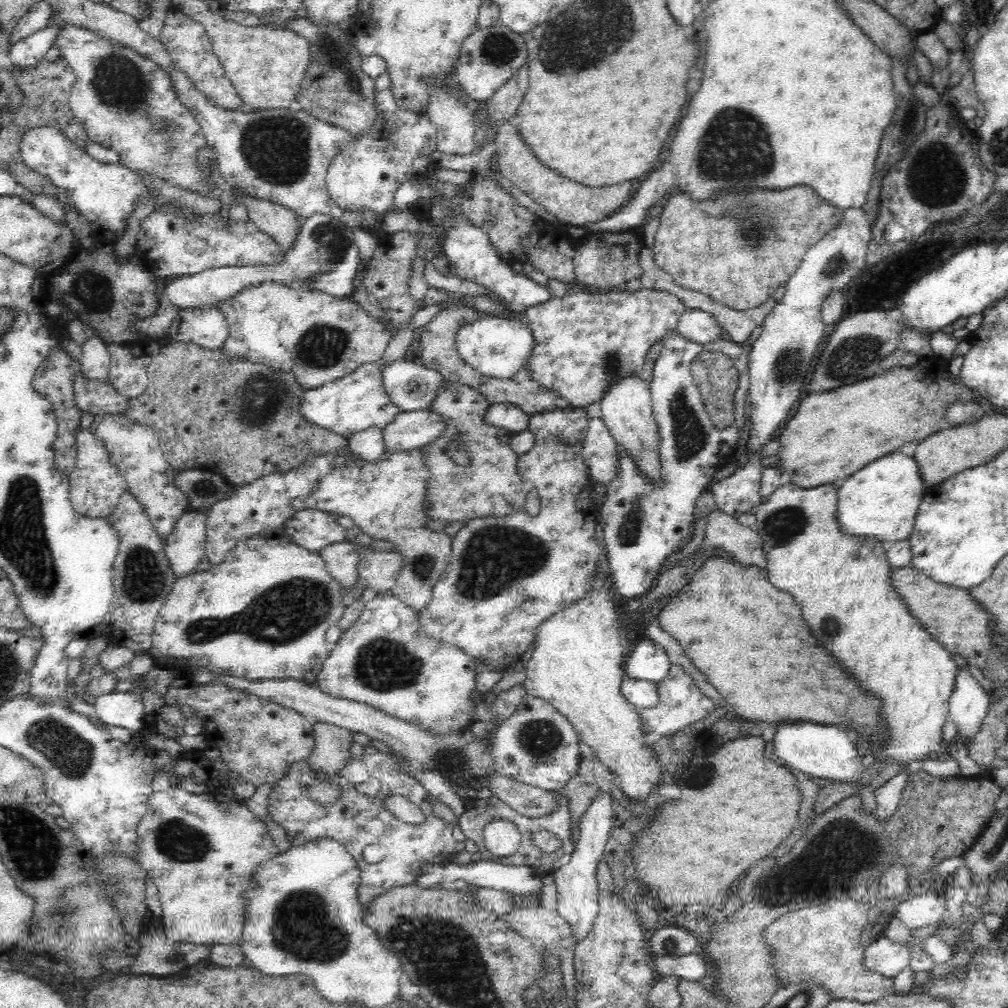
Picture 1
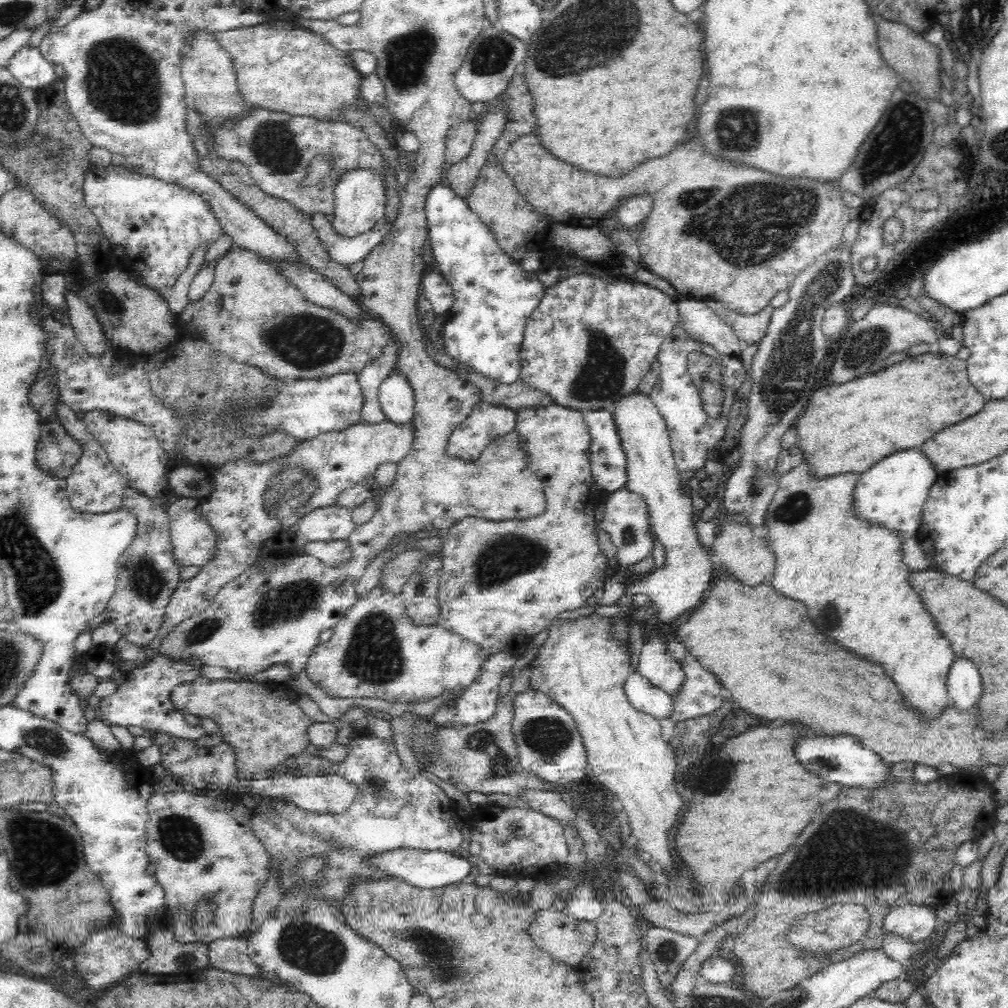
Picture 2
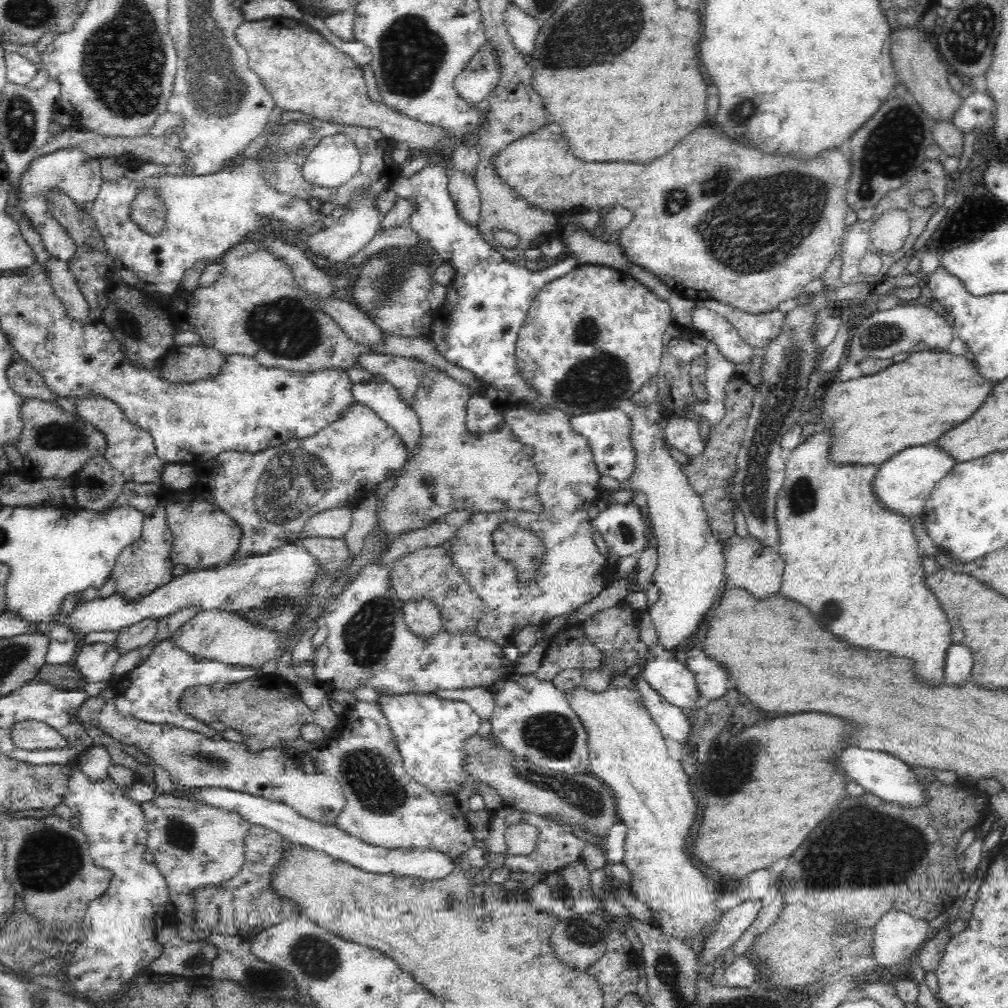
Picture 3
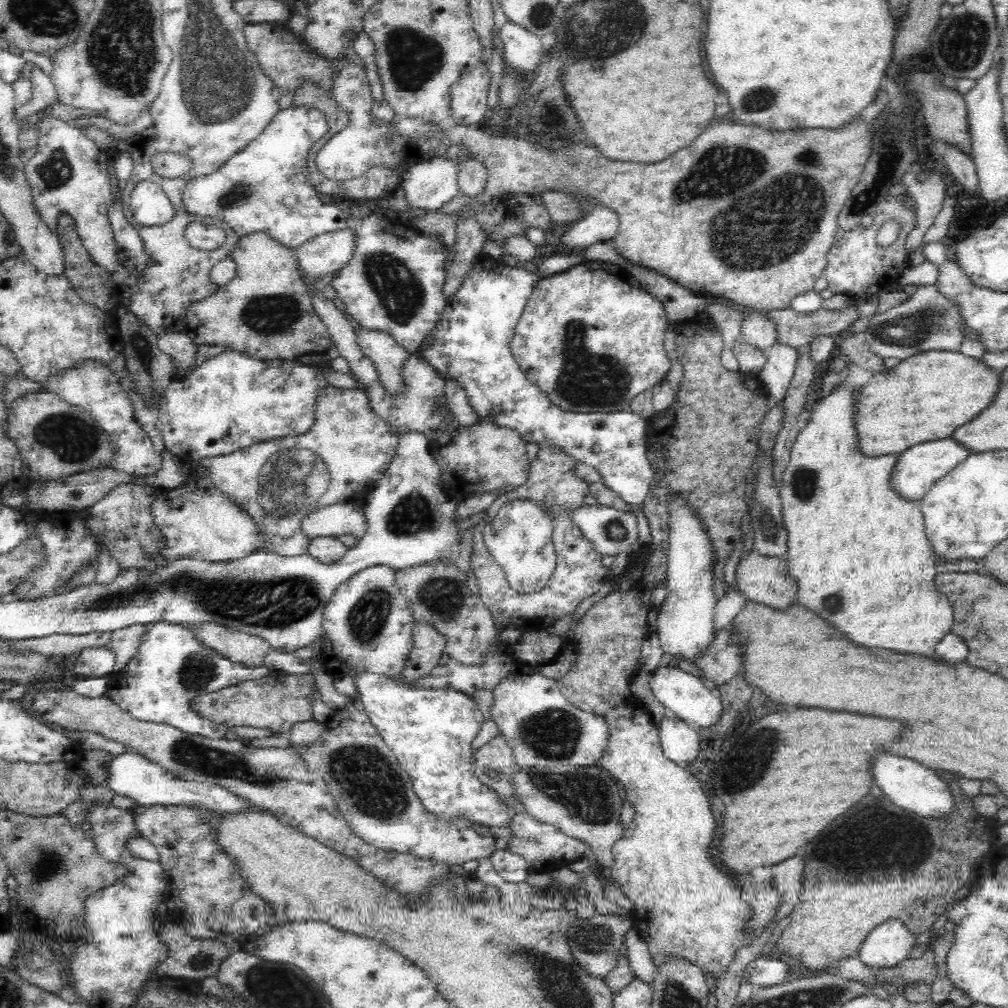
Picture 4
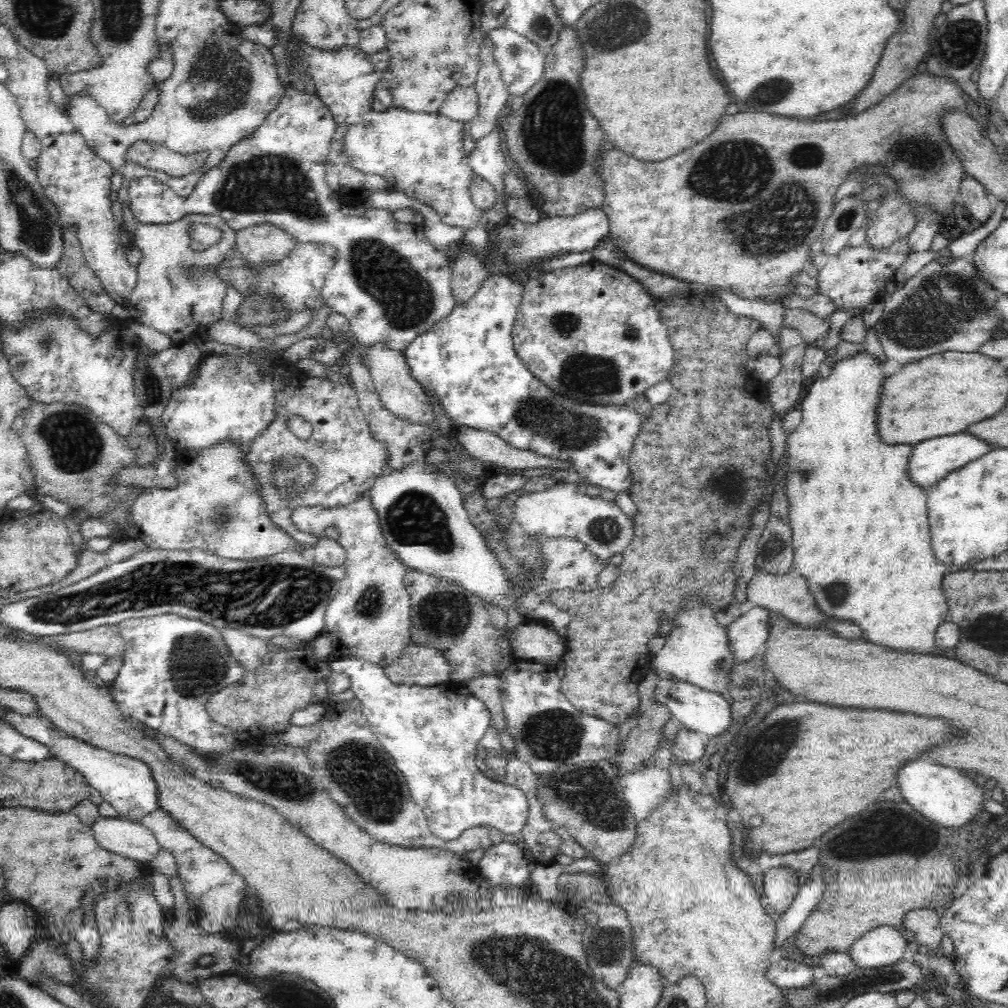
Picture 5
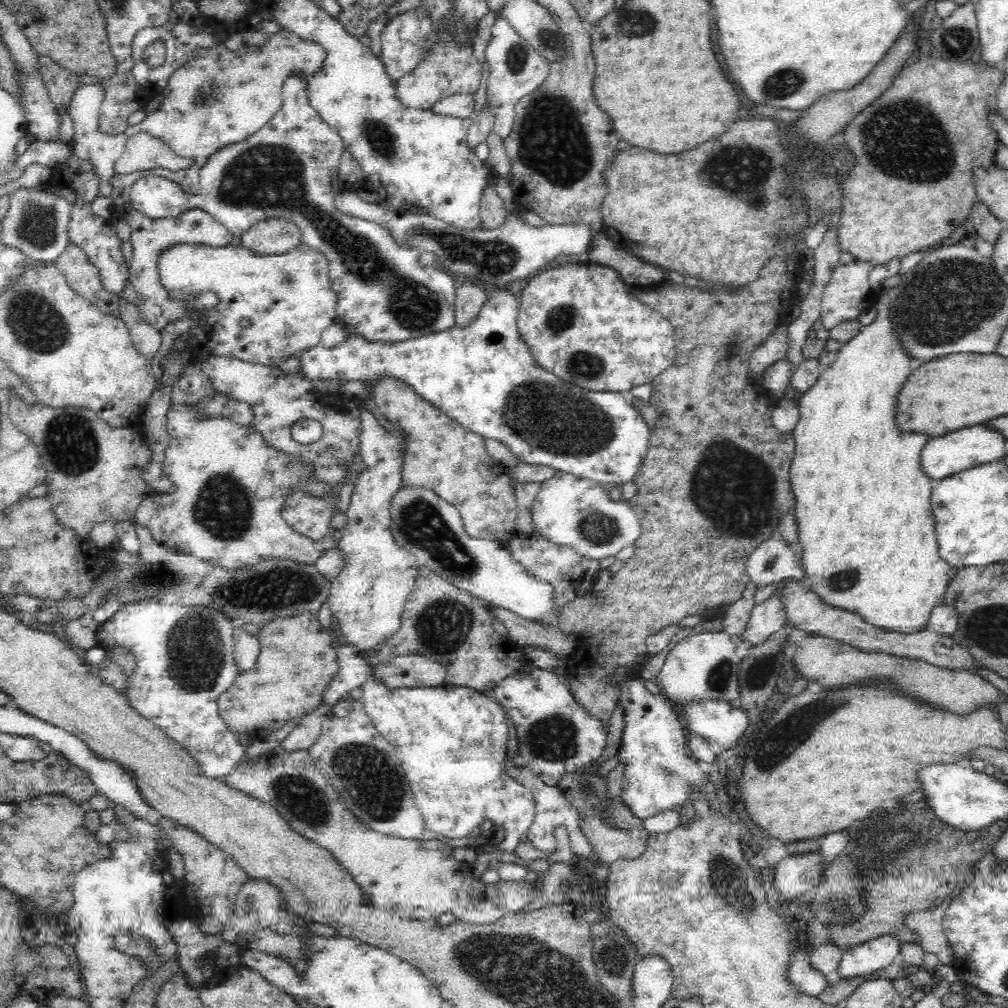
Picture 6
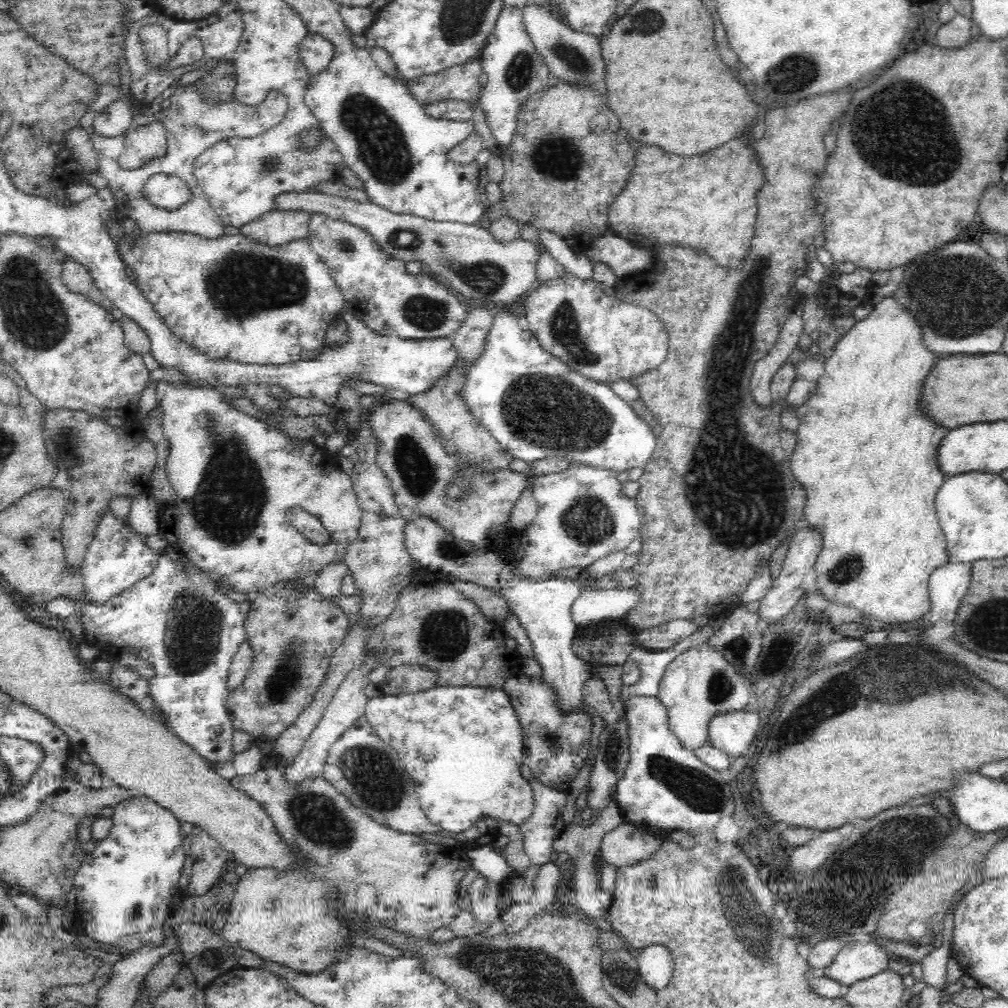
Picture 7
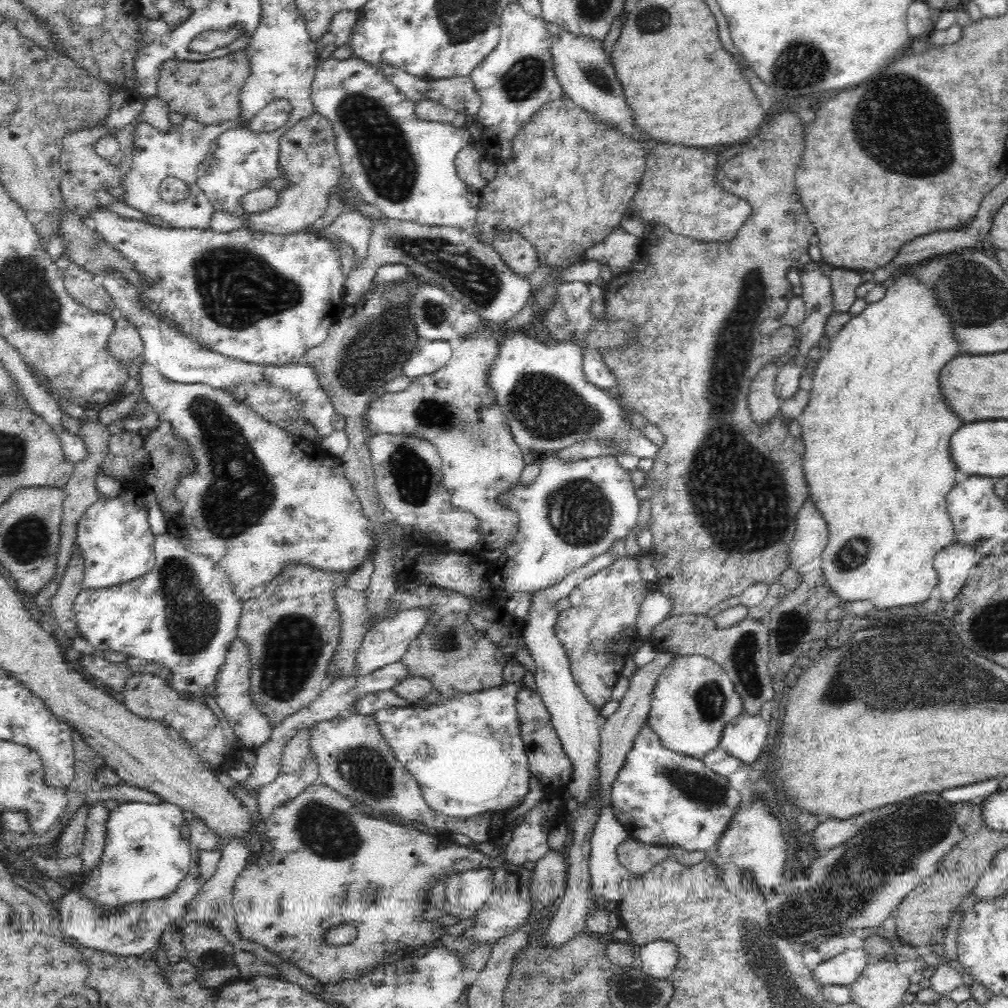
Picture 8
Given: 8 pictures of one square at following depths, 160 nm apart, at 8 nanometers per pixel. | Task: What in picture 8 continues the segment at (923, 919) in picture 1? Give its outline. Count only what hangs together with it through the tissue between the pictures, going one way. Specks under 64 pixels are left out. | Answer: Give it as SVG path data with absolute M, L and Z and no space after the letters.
M846 949L834 958L822 960L814 970L814 980L822 985L850 986L871 960L862 950Z

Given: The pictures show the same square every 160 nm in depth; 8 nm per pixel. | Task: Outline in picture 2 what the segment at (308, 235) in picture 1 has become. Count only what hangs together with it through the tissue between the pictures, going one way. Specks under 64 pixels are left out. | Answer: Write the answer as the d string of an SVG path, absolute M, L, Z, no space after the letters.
M315 215L312 217L312 227L316 232L322 251L328 258L336 264L349 267L372 253L372 250L379 246L384 236L392 230L393 222L383 219L379 221L371 230L364 234L348 238L341 236L333 230L333 225L328 222L325 215Z

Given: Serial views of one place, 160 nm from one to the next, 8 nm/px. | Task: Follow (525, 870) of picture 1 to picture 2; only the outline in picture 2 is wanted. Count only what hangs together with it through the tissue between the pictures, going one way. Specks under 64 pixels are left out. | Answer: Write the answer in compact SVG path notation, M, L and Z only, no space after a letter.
M396 848L373 855L369 865L380 867L380 869L388 871L390 876L404 879L412 886L421 889L433 889L463 882L466 876L470 876L474 872L472 863L466 859L466 855L457 857L452 853L442 852L440 849L424 851L414 848Z

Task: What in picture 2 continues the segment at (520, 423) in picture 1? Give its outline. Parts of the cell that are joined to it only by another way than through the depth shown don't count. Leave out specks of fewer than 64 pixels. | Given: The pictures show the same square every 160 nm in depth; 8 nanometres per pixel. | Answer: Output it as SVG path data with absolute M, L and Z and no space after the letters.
M478 402L446 441L446 456L462 462L476 462L492 440L503 438L516 428L516 411L501 405Z

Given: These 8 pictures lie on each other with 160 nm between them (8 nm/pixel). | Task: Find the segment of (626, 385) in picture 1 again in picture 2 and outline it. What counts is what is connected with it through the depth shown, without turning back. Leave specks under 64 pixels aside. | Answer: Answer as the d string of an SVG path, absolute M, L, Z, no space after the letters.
M634 390L626 396L621 396L620 400L613 404L611 413L621 449L626 455L626 487L646 501L652 528L664 548L666 566L662 570L648 574L646 578L637 579L623 592L616 603L598 605L592 613L615 618L629 617L633 610L632 596L640 593L649 596L656 606L660 623L670 625L686 611L690 612L688 608L700 602L718 566L712 554L708 550L702 550L697 543L696 524L691 522L694 512L692 499L687 496L687 489L684 488L674 466L668 429L657 406L648 394Z

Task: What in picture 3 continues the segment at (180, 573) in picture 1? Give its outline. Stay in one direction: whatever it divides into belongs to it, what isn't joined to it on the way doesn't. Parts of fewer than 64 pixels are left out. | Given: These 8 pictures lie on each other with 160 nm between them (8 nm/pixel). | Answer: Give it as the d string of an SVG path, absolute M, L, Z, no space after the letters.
M161 484L159 490L168 492L165 511L168 528L174 537L170 552L174 564L185 564L189 570L206 570L231 560L241 535L239 527L231 518L201 498L195 489L177 491Z

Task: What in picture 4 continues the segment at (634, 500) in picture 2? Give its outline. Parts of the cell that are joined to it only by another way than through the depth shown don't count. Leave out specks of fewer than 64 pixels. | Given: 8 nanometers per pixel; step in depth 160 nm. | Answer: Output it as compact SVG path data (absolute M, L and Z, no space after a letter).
M599 503L584 505L572 514L572 521L602 556L626 553L638 542L638 519L632 511L623 512Z

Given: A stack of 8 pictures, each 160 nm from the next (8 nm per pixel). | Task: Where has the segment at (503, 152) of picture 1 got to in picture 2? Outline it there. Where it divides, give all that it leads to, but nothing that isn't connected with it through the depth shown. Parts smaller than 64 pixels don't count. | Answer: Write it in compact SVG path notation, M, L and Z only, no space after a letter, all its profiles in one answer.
M528 133L520 135L507 148L502 170L537 212L570 227L596 227L600 221L612 218L628 198L650 191L654 195L654 207L637 240L644 265L670 282L683 298L715 300L728 310L745 315L760 312L779 291L790 289L792 280L806 270L816 256L840 242L845 226L854 215L831 187L836 182L808 178L780 180L778 176L764 176L764 172L744 172L744 168L712 164L712 160L700 152L700 144L692 142L678 146L660 160L648 160L648 164L642 164L636 172L622 178L606 178L556 160L541 147L533 133Z

